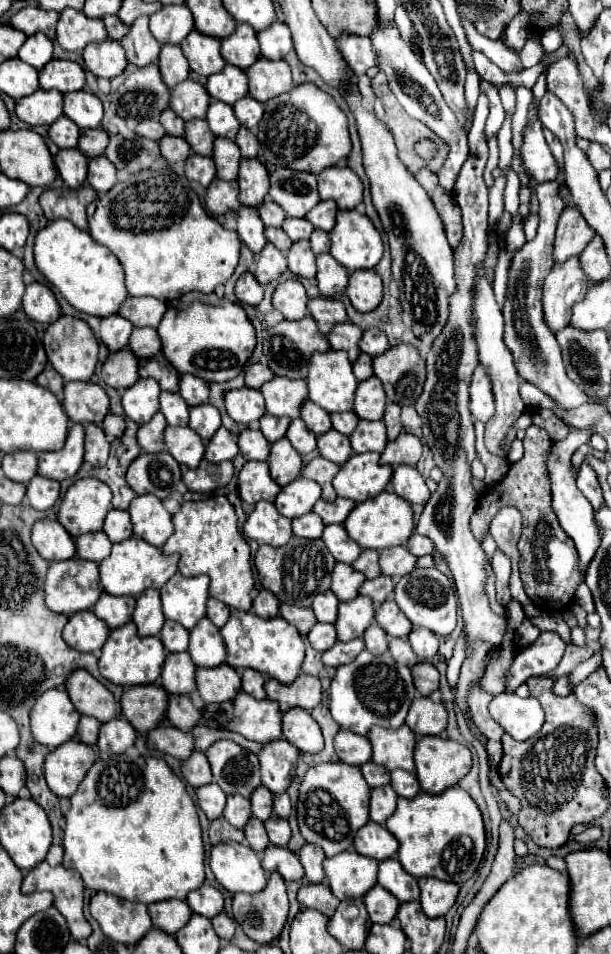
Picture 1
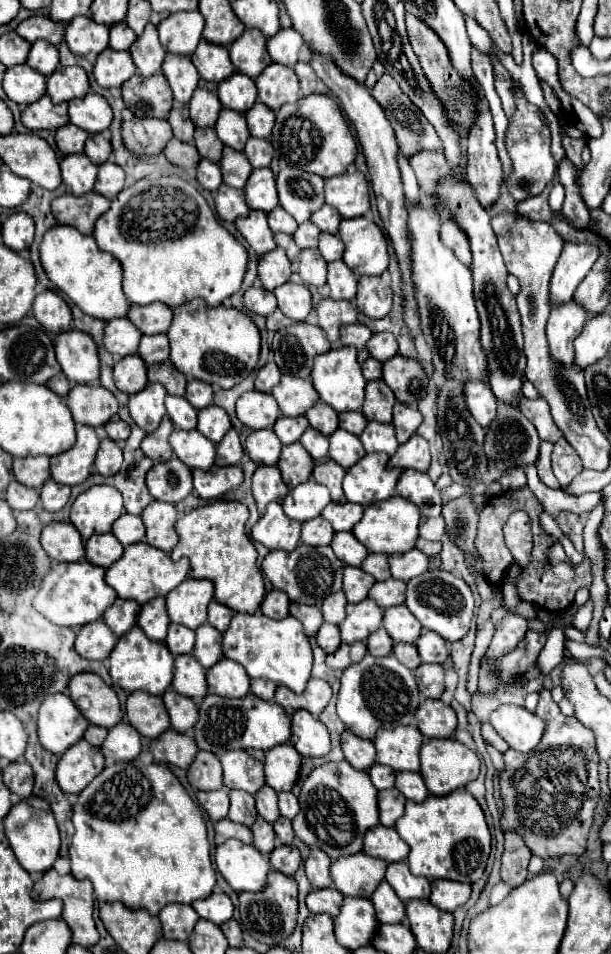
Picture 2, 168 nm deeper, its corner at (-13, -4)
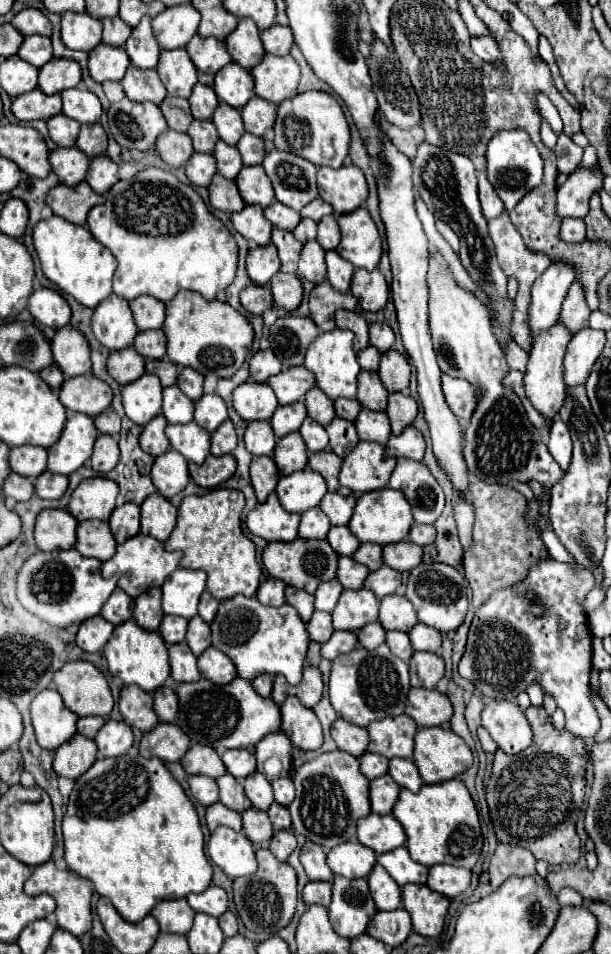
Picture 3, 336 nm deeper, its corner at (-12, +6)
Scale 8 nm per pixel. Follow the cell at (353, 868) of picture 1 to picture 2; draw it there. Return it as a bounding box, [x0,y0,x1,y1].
[331,853,387,897]

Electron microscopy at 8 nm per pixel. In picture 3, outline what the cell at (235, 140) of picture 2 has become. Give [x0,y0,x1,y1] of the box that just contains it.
[212,103,246,145]

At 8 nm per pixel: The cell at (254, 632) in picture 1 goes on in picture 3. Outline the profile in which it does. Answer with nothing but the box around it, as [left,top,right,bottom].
[210,595,310,685]

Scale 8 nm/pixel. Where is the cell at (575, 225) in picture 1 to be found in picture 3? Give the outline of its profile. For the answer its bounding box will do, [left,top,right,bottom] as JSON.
[530,265,574,335]

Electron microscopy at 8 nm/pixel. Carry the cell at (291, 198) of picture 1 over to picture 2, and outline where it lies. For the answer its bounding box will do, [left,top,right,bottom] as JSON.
[275,167,325,223]

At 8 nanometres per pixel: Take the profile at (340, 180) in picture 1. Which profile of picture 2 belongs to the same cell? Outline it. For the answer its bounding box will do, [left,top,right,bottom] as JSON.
[325,171,369,219]

